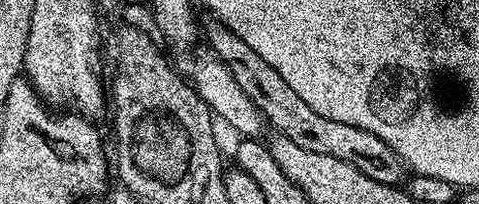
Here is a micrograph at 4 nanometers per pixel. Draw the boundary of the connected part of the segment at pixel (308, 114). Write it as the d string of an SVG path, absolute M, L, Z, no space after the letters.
M208 16L206 20L201 25L205 41L207 37L206 46L223 60L225 67L229 67L229 75L233 75L241 91L245 91L245 95L253 99L266 124L270 128L272 125L276 134L293 139L293 143L297 143L297 147L305 147L305 151L341 159L341 163L357 167L357 171L369 175L369 179L377 179L377 183L382 185L399 185L404 180L403 161L397 151L393 151L393 147L385 143L385 139L377 139L373 131L365 131L361 127L337 123L337 119L325 119L325 115L317 115L317 111L313 111L313 107L309 107L309 103L305 103L305 99L301 99L301 95L297 95L297 91L293 91L293 87L289 87L289 83L285 83L285 79L281 79L281 75L273 71L273 67L269 67L269 63L265 63L265 59L261 59L261 55L257 55L253 47L249 47L249 43L245 43L245 39L229 31L229 27L225 27L213 16Z

